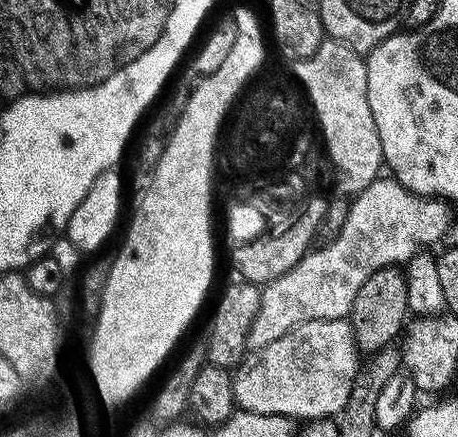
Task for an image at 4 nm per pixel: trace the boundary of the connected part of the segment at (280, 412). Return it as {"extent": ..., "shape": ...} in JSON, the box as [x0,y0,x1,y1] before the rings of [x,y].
{"extent":[233,318,359,420],"shape":[[[345,318],[301,323],[253,356],[236,371],[233,379],[238,407],[249,413],[294,420],[332,419],[347,404],[359,373],[356,338]]]}

